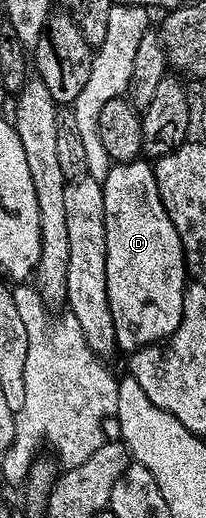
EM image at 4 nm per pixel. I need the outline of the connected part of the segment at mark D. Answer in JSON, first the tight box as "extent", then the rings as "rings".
{"extent":[101,159,187,354],"rings":[[[148,159],[122,160],[110,167],[107,178],[101,181],[103,210],[105,211],[105,237],[107,238],[107,302],[115,322],[118,349],[132,354],[149,344],[164,342],[173,335],[183,318],[183,298],[187,283],[185,251],[175,230],[175,222],[159,198],[153,164]]]}

